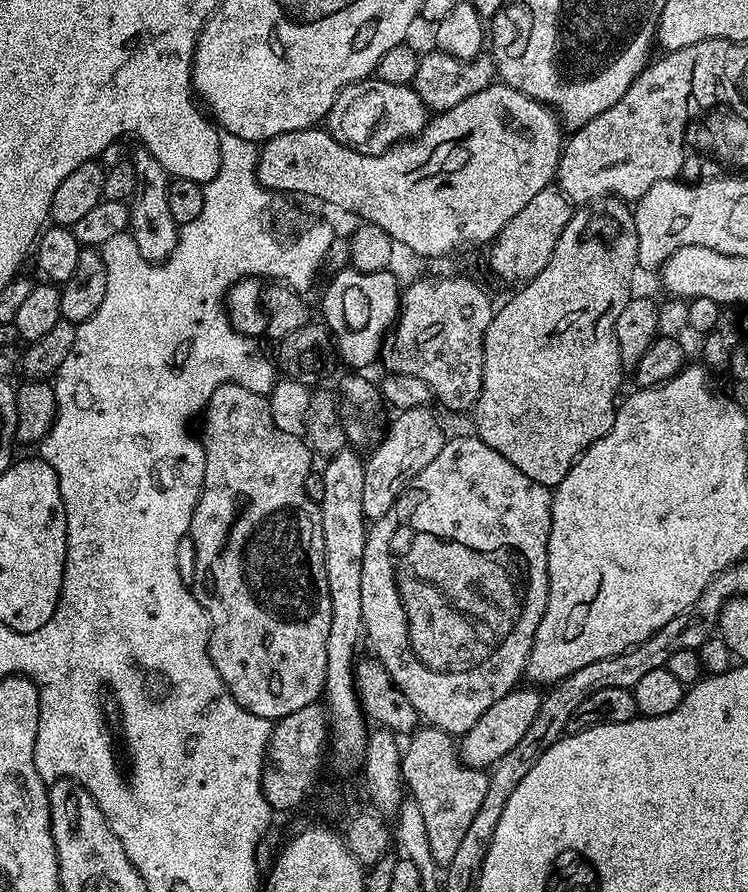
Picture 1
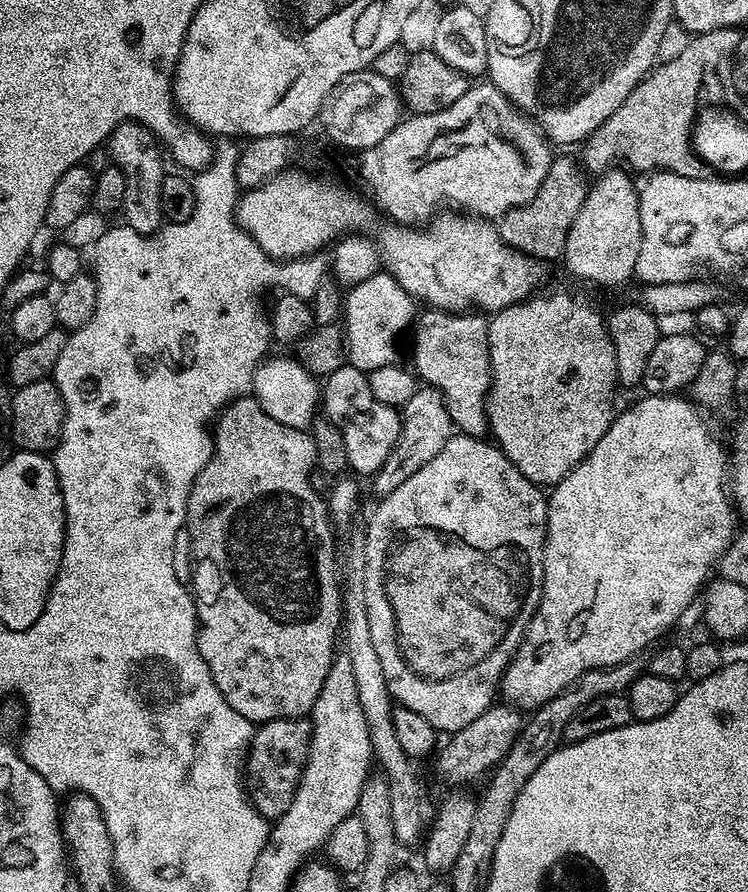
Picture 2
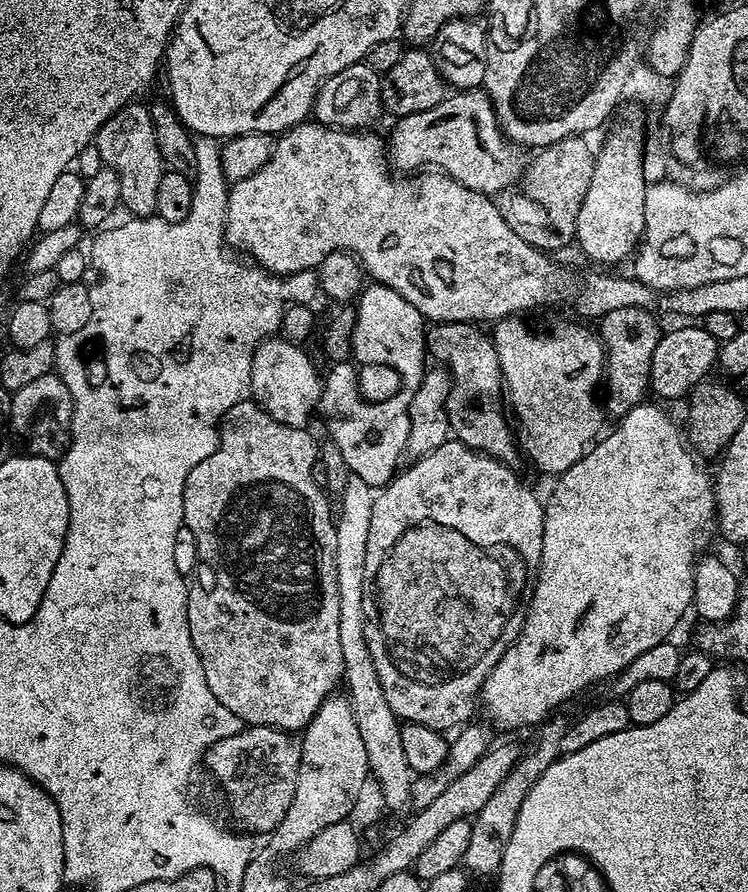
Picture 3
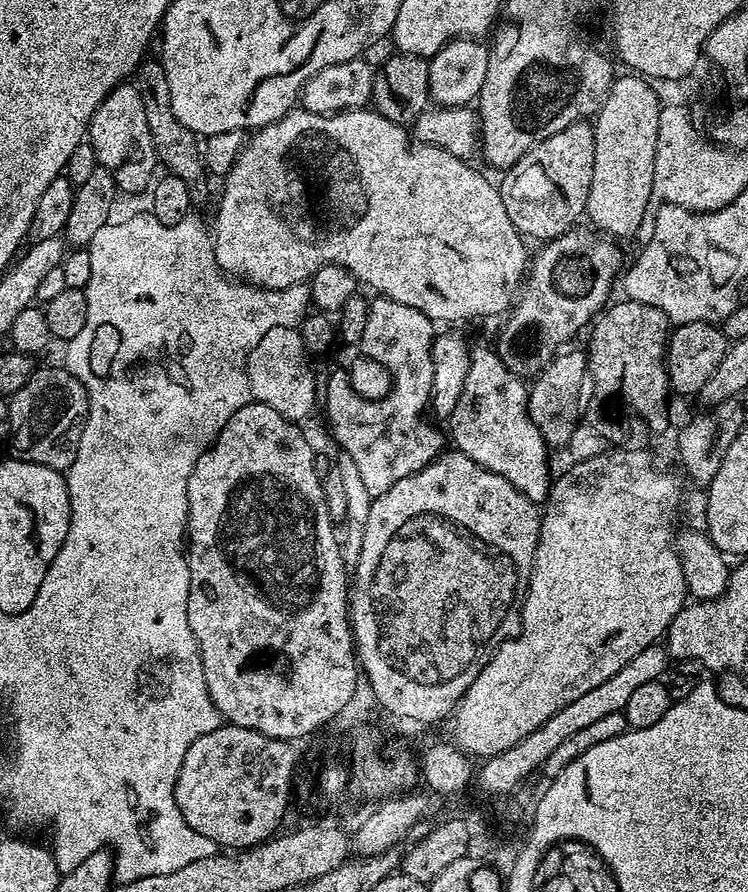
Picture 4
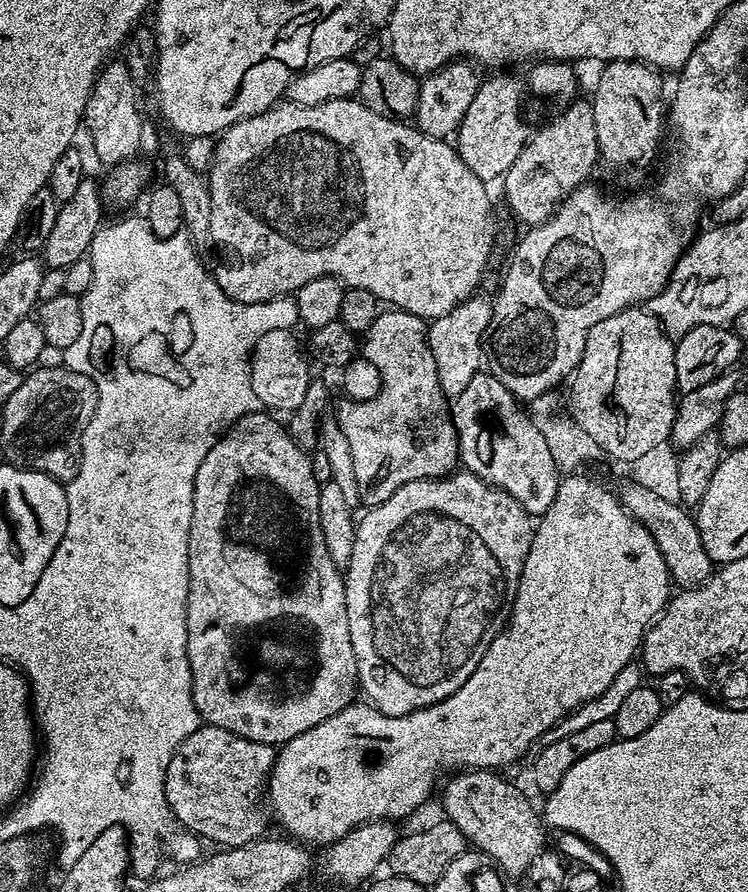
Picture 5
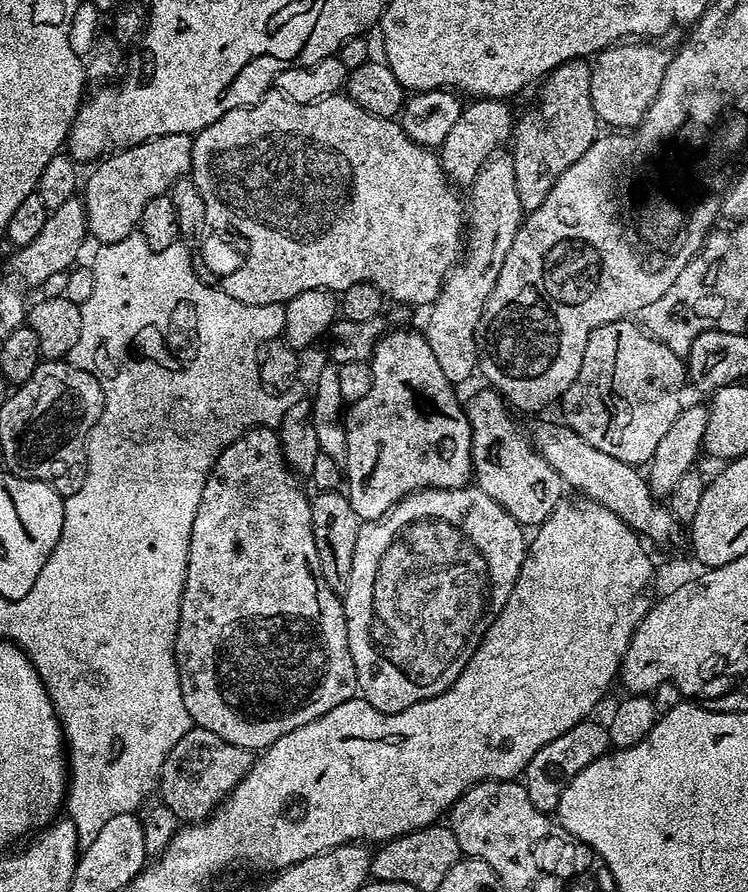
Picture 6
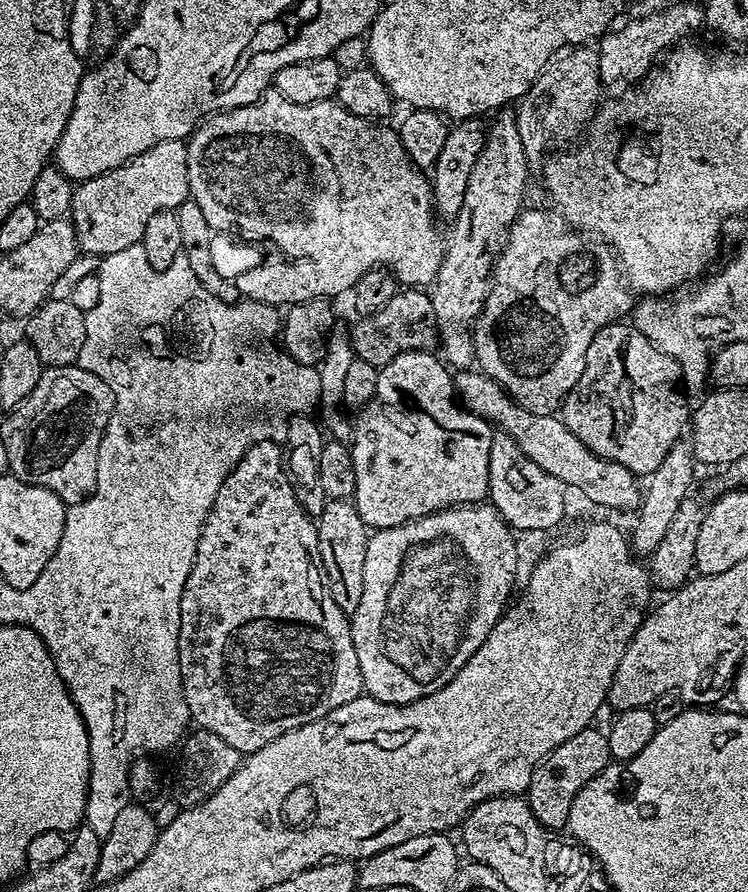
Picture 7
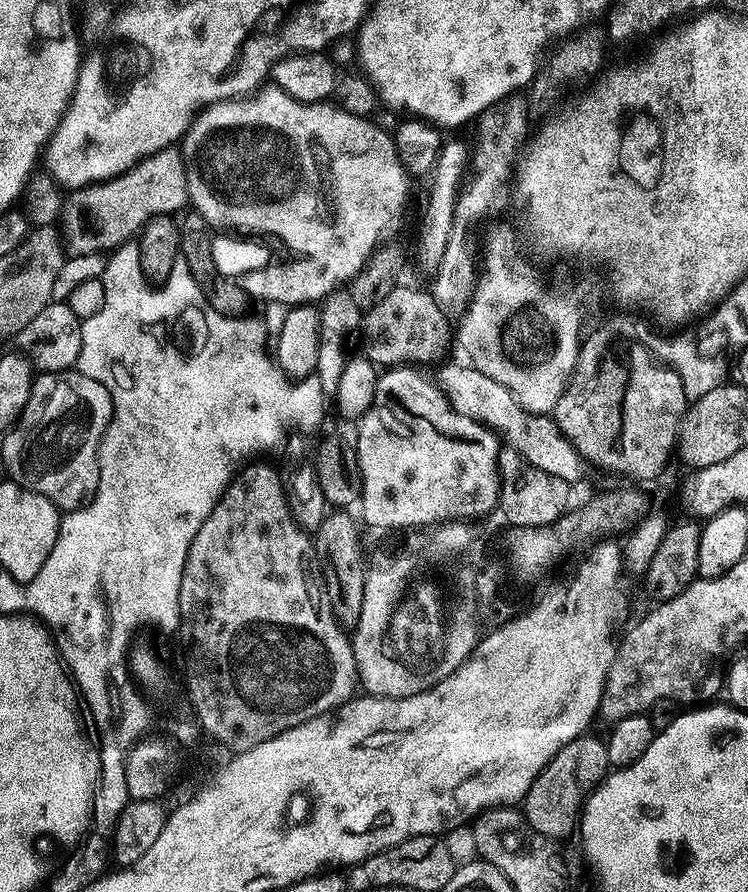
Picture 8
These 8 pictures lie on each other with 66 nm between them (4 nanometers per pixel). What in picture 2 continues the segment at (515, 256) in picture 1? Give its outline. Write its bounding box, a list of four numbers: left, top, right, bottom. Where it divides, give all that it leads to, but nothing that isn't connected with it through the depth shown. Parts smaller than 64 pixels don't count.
[498,155,589,262]

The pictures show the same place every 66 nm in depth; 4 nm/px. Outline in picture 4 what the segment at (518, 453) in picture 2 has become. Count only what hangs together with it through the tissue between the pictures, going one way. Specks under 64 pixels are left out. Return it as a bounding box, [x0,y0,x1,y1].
[528,351,588,445]

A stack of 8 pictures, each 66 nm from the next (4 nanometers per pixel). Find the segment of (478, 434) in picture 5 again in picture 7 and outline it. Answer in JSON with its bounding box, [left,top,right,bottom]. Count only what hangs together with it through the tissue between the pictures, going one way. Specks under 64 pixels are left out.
[490,434,570,532]

